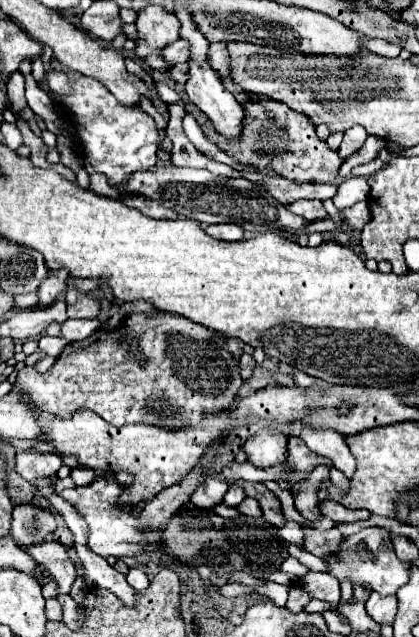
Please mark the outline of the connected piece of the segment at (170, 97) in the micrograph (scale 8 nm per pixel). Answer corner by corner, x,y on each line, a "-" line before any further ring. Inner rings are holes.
159,82
159,84
157,84
157,96
159,96
159,100
163,100
165,104
171,104
171,102
181,100
181,96
179,96
169,84
165,84
165,82

